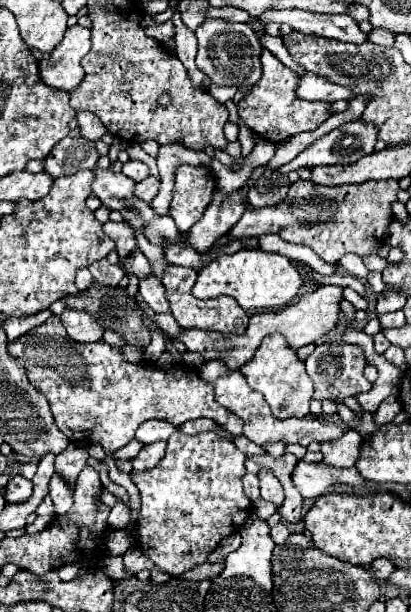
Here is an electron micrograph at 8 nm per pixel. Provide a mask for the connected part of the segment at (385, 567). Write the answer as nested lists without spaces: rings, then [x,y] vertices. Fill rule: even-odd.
[[[385,557],[375,559],[375,561],[371,563],[371,567],[369,567],[369,571],[373,573],[375,579],[387,579],[387,575],[389,575],[393,569],[395,569],[395,565],[393,565],[389,559],[385,559]]]

